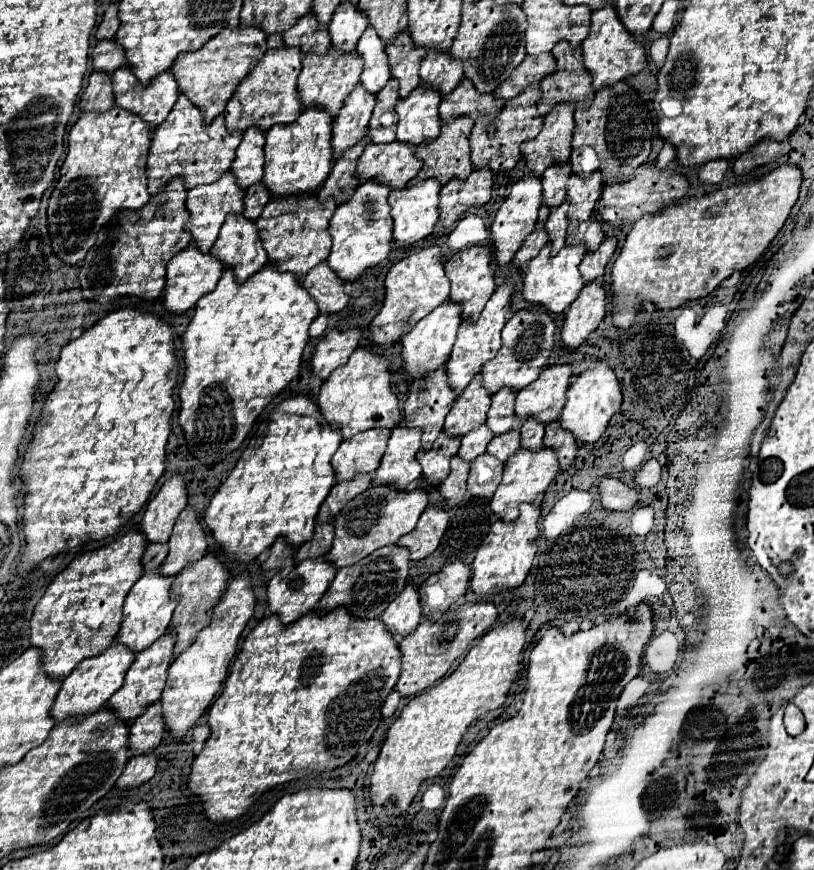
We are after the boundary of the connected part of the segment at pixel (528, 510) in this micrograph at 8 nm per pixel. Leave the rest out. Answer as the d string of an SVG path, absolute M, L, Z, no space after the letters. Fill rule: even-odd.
M524 503L524 505L520 505L518 521L514 521L514 523L496 521L492 525L488 537L482 541L482 547L478 547L474 563L472 563L470 587L476 595L486 597L486 595L494 595L498 591L510 591L524 583L524 579L532 567L534 555L538 551L538 545L536 545L538 517L540 517L540 509L536 505Z

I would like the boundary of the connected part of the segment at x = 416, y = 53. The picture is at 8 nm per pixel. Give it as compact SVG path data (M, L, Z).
M408 31L400 33L394 41L386 45L386 55L388 55L388 65L392 71L392 77L398 79L400 97L408 97L416 85L420 85L420 63L426 57L426 51L420 47L412 45L412 37L408 37Z

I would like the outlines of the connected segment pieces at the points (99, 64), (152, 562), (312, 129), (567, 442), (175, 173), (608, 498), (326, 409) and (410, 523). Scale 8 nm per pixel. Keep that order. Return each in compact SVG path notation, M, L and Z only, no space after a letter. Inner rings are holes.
M100 41L92 49L94 69L104 69L104 73L114 73L124 65L124 49L116 41Z
M150 543L144 551L144 557L142 557L144 573L146 571L156 571L160 567L160 563L166 559L166 553L168 553L166 543Z
M310 107L300 113L292 125L274 125L266 133L266 165L264 165L264 185L272 197L290 197L290 195L314 195L320 185L326 181L332 169L332 117L320 109Z
M558 421L548 423L546 435L544 435L544 447L550 447L550 449L556 451L562 471L568 469L574 463L574 457L576 457L576 451L578 451L578 445L576 445L572 433L560 429Z
M180 95L166 121L152 133L152 147L146 165L150 195L164 191L174 177L182 177L186 189L218 181L230 169L240 141L242 133L228 133L222 115L216 117L212 125L206 125L200 109L196 109L186 95Z
M604 477L598 489L600 501L608 511L630 511L640 503L640 491L614 477Z
M358 347L346 365L338 367L320 389L318 397L320 413L324 419L342 433L344 439L354 437L360 431L374 429L374 427L388 427L394 429L402 415L398 409L398 399L390 389L390 373L388 361L382 355L372 353L368 347Z
M386 485L368 487L360 497L350 501L336 517L336 523L334 523L336 537L328 553L328 561L336 569L342 569L342 567L354 565L356 561L364 559L368 553L374 553L380 547L396 545L398 537L410 533L416 527L418 517L422 515L426 505L428 505L428 495L422 489L408 493L408 491L390 489Z

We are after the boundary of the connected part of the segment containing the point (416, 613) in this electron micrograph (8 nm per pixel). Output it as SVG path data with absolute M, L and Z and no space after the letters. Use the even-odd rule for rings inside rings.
M408 585L388 605L388 609L382 615L382 623L390 629L390 633L394 633L394 637L406 637L414 633L420 619L422 619L420 599L418 599L418 591L412 585Z

